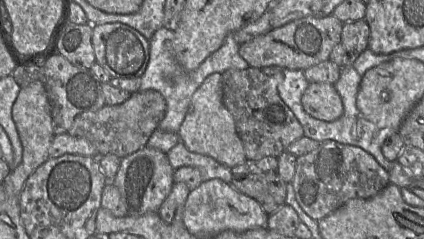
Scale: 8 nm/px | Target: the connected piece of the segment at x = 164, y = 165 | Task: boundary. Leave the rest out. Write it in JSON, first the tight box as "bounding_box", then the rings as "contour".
{"bounding_box":[109,146,175,216],"contour":[[[145,146],[122,158],[116,176],[109,181],[118,188],[128,215],[141,216],[150,212],[158,212],[161,204],[171,192],[174,172],[175,169],[171,166],[167,154]]]}

